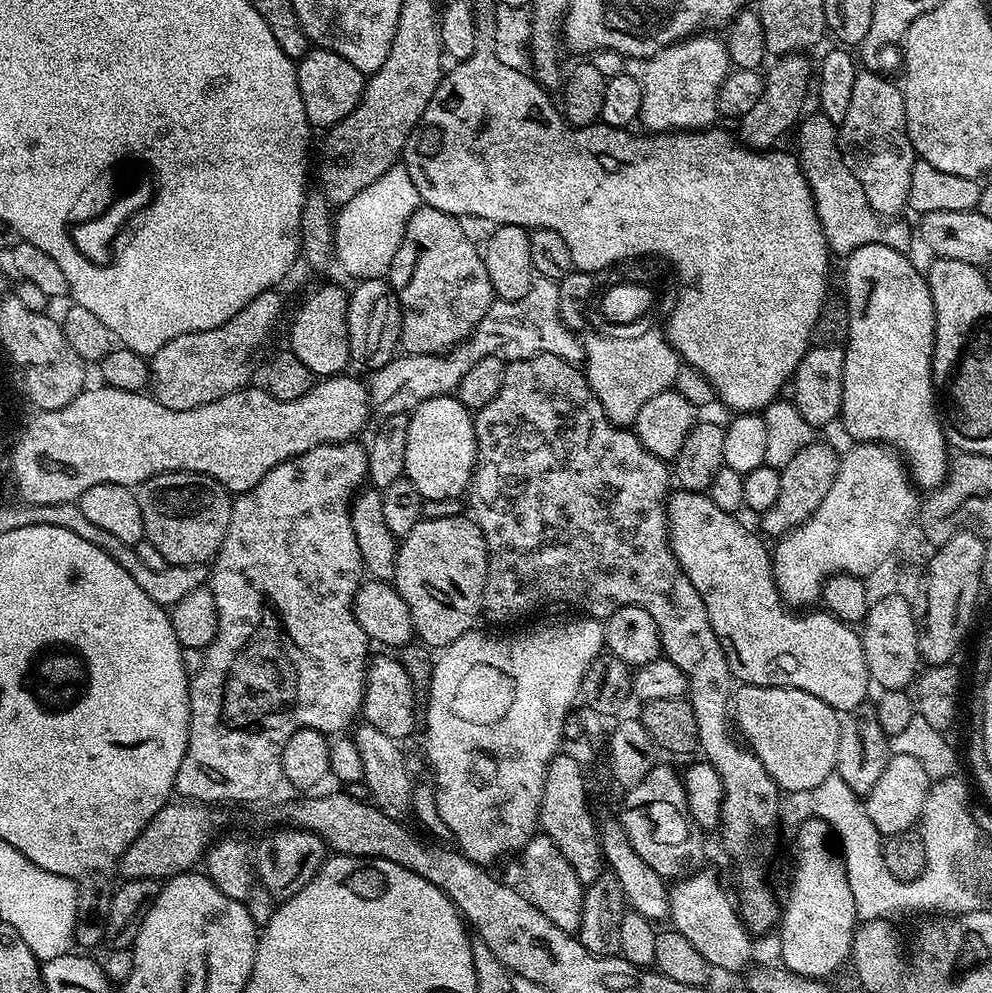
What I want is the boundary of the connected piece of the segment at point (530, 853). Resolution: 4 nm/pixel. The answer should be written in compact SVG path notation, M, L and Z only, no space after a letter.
M537 834L522 849L523 856L525 884L523 887L533 906L542 910L542 914L546 914L546 918L550 918L550 922L554 922L554 926L558 926L563 932L579 933L585 885L581 884L578 874L574 874L574 866L566 862L566 854L562 854L562 850L554 846L551 838Z

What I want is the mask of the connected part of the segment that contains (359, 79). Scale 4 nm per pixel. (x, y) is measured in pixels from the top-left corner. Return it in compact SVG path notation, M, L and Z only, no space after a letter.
M315 46L309 47L307 54L299 57L296 77L298 90L302 94L302 106L306 106L306 118L316 130L327 130L352 113L364 94L366 83L365 73L350 66L342 54Z

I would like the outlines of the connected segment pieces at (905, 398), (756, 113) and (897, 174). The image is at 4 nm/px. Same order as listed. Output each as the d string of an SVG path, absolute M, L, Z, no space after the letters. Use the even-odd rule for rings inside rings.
M867 244L858 250L854 250L846 257L848 264L844 268L844 291L849 312L849 332L844 348L844 385L842 386L842 406L839 419L853 441L856 442L887 442L897 453L902 454L902 459L907 467L909 477L917 489L931 490L940 487L948 474L950 463L950 445L944 438L944 429L938 415L936 393L932 386L932 351L934 350L934 334L936 333L936 311L932 295L928 289L928 281L925 273L920 272L908 261L905 253L894 250L885 244Z
M789 54L781 56L775 61L769 72L764 76L764 89L756 105L748 113L739 117L739 135L743 143L757 150L768 150L779 136L784 136L788 131L795 129L805 115L804 103L808 100L808 75L813 75L814 68L808 65L804 54Z
M857 71L856 81L854 82L854 95L850 98L850 110L846 110L846 118L838 126L838 139L840 142L840 159L843 160L845 166L850 170L850 174L854 174L854 178L858 178L858 182L862 186L862 190L866 194L866 202L870 202L870 206L882 218L896 218L901 215L900 211L908 208L908 191L910 190L910 170L916 164L918 159L916 151L912 149L912 143L908 137L906 130L906 106L904 105L904 93L899 83L891 84L884 76L879 76L876 72Z

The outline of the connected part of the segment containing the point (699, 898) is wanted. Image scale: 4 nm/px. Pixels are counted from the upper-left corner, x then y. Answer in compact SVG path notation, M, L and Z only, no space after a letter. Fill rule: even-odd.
M708 871L694 872L690 876L677 879L669 887L668 914L671 927L680 932L682 938L687 938L713 969L720 971L721 968L724 972L743 973L753 963L751 962L753 937L740 921L740 914L733 897L729 893L728 896L724 893L719 878Z

